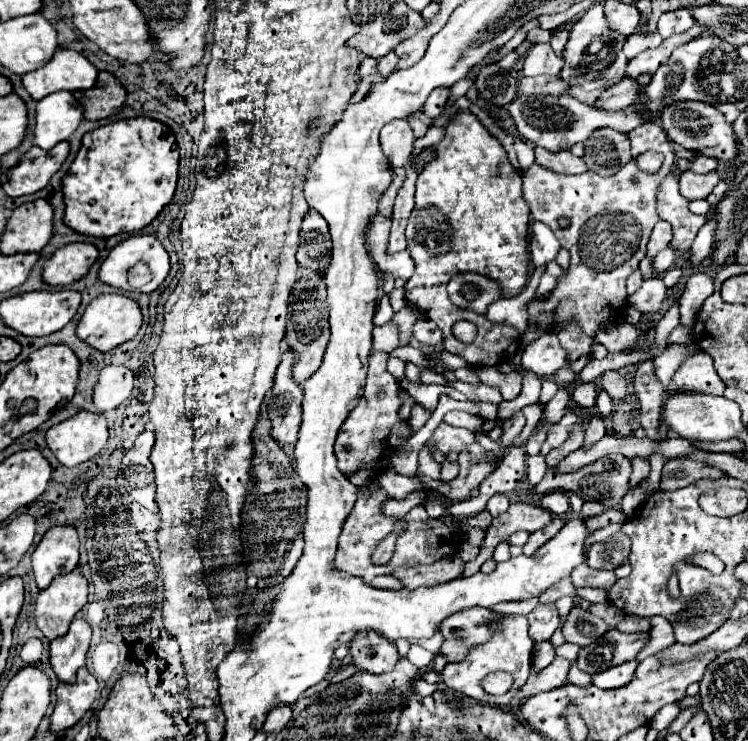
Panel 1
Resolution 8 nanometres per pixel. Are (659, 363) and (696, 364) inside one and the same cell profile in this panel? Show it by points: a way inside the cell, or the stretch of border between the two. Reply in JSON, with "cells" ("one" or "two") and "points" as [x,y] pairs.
{"cells":"two","points":[[665,387],[671,384],[676,370],[693,350]]}

